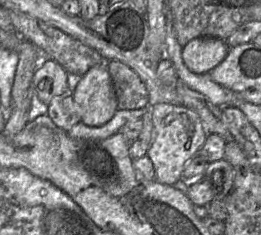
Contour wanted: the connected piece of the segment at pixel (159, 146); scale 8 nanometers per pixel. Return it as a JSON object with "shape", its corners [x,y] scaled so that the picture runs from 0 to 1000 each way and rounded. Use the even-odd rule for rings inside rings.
{"shape":[[[598,443],[575,451],[571,468],[586,515],[586,591],[559,660],[582,685],[594,766],[663,791],[697,762],[705,711],[782,617],[797,562],[762,494],[693,447]]]}

